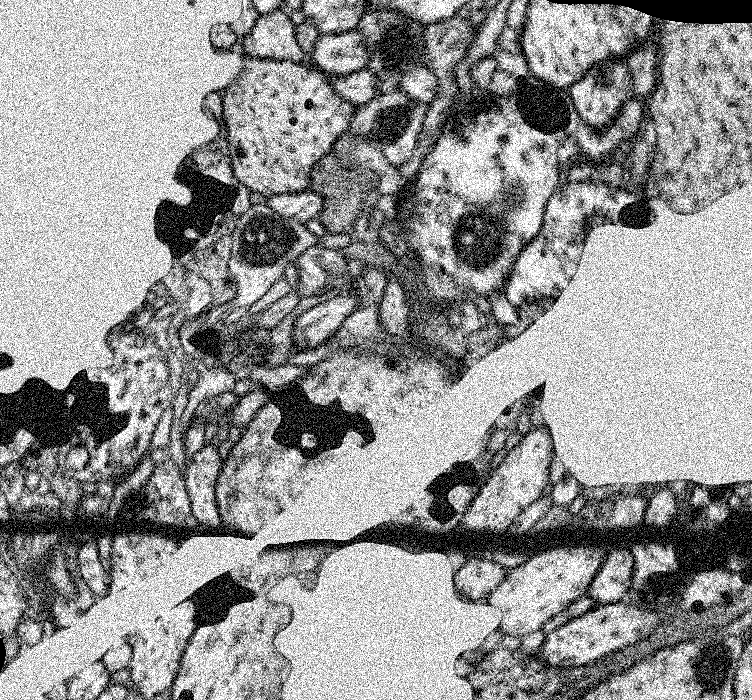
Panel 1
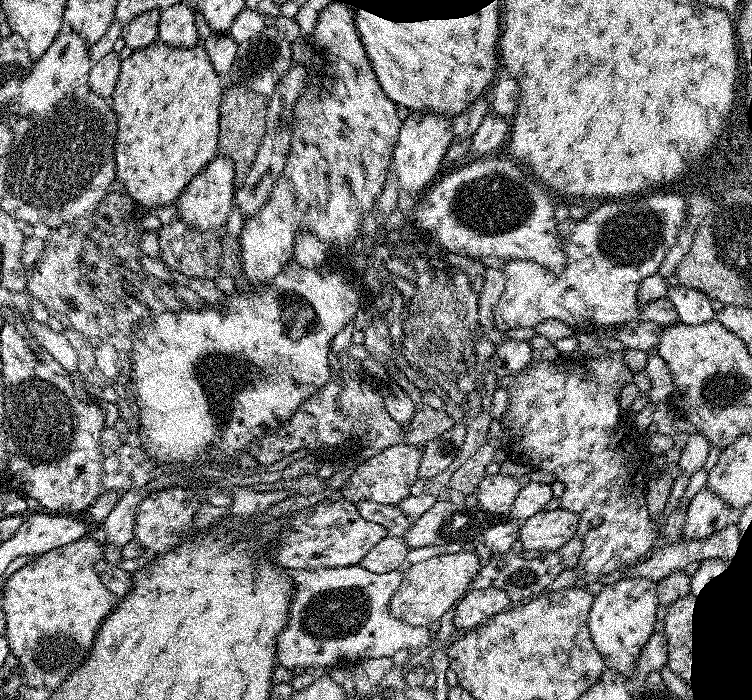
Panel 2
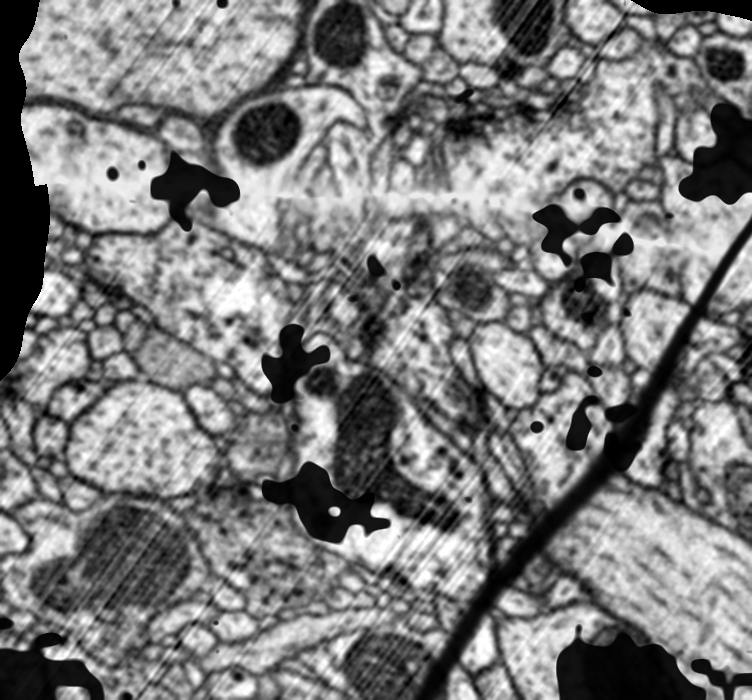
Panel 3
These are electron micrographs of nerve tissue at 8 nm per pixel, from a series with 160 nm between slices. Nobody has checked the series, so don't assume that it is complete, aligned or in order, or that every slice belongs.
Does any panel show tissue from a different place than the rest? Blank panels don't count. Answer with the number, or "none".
none

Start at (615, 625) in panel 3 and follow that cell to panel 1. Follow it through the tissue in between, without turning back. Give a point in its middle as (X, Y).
(148, 568)

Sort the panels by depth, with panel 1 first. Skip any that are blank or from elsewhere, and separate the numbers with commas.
1, 2, 3

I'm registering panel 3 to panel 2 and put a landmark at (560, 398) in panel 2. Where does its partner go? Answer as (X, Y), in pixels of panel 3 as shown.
(459, 177)

